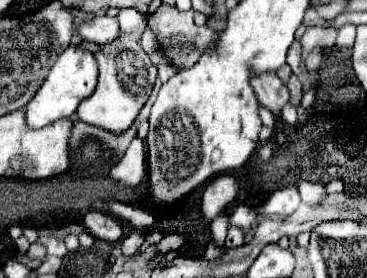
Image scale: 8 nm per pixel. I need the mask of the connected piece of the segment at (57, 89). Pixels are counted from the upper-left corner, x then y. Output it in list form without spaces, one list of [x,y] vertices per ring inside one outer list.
[[[69,46],[57,58],[55,66],[49,72],[49,78],[41,84],[37,94],[23,106],[27,128],[37,130],[37,128],[43,128],[43,126],[47,126],[55,120],[69,118],[77,110],[79,102],[95,90],[95,84],[97,84],[97,64],[95,64],[93,54],[85,52],[85,50],[79,50],[75,46]]]

